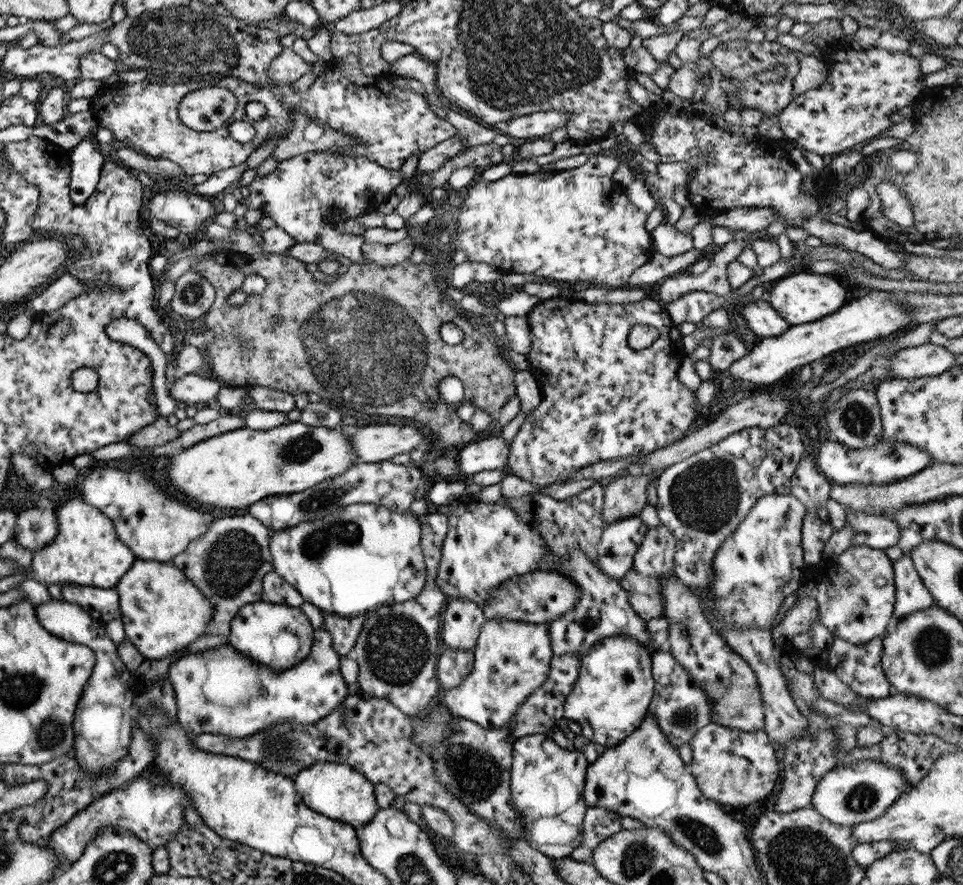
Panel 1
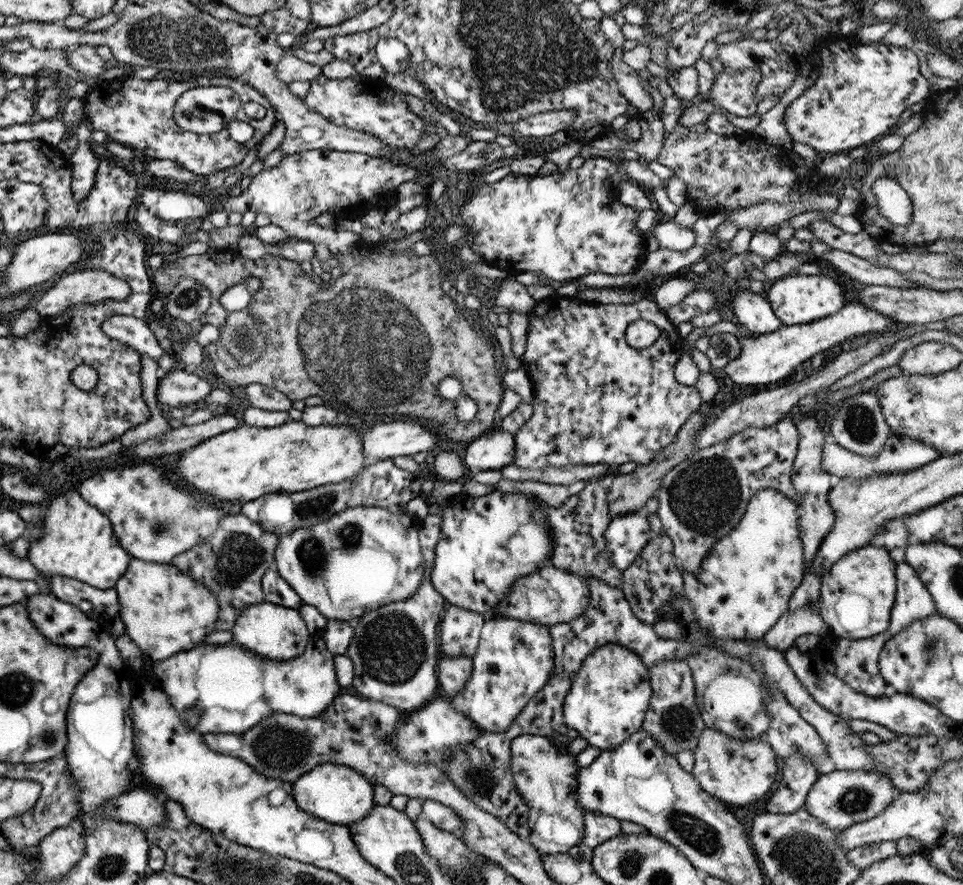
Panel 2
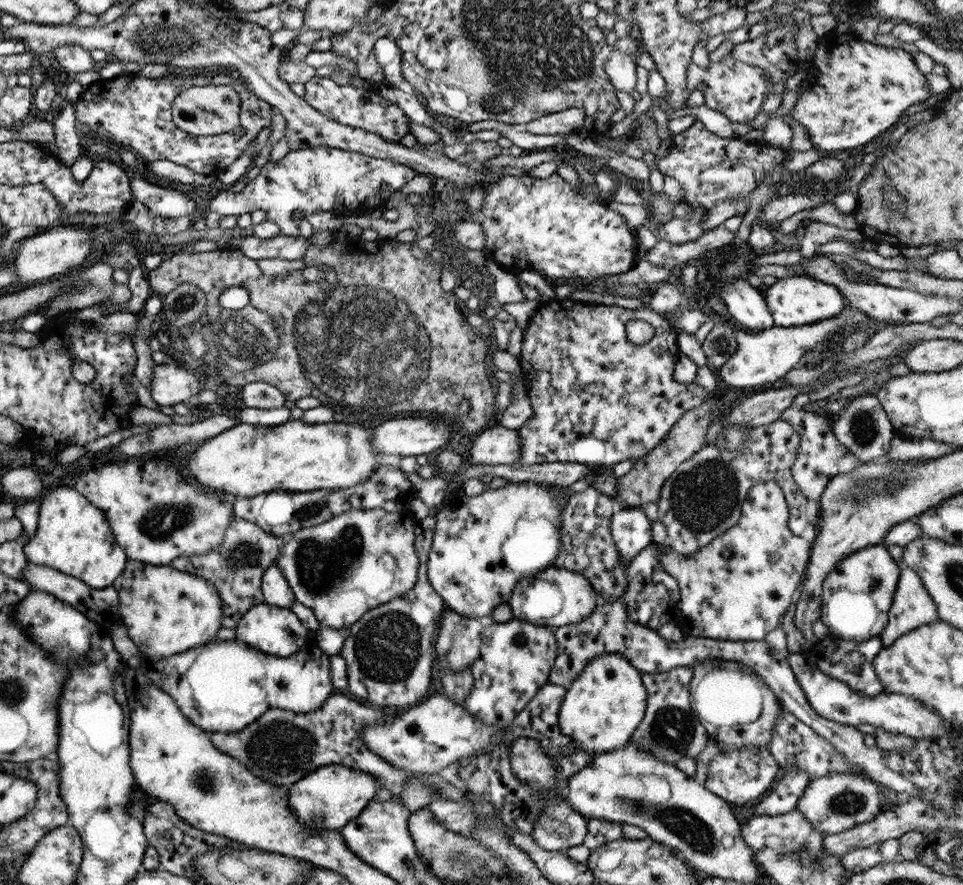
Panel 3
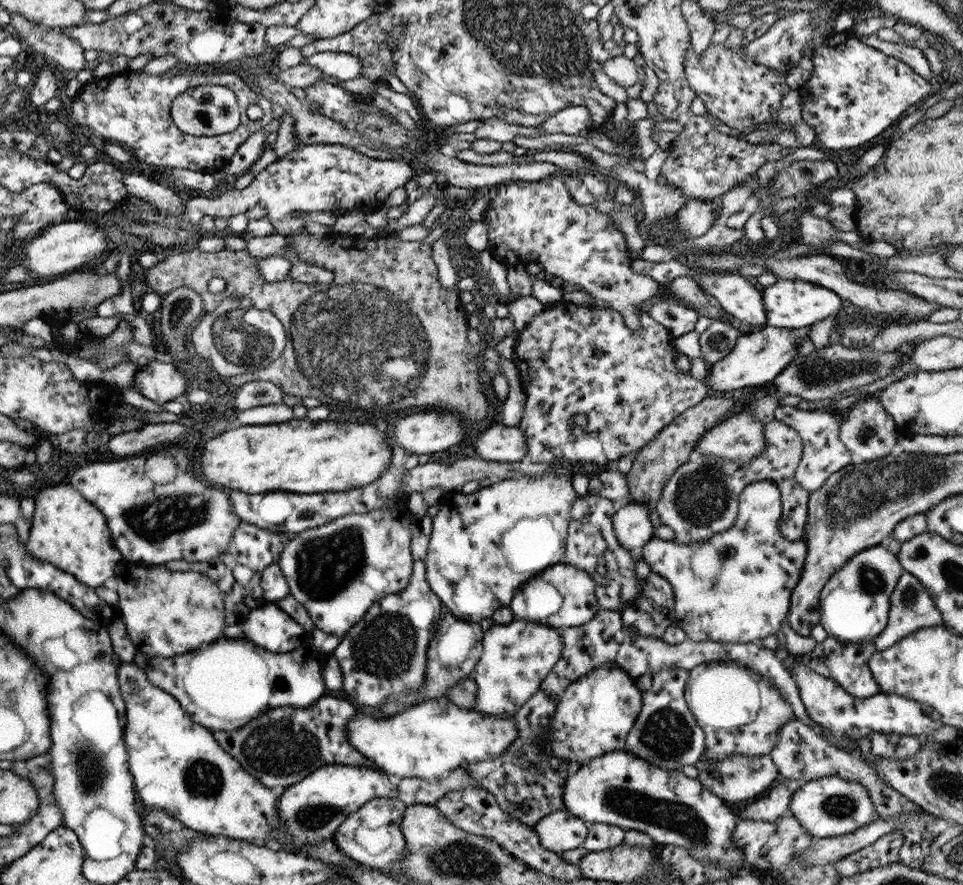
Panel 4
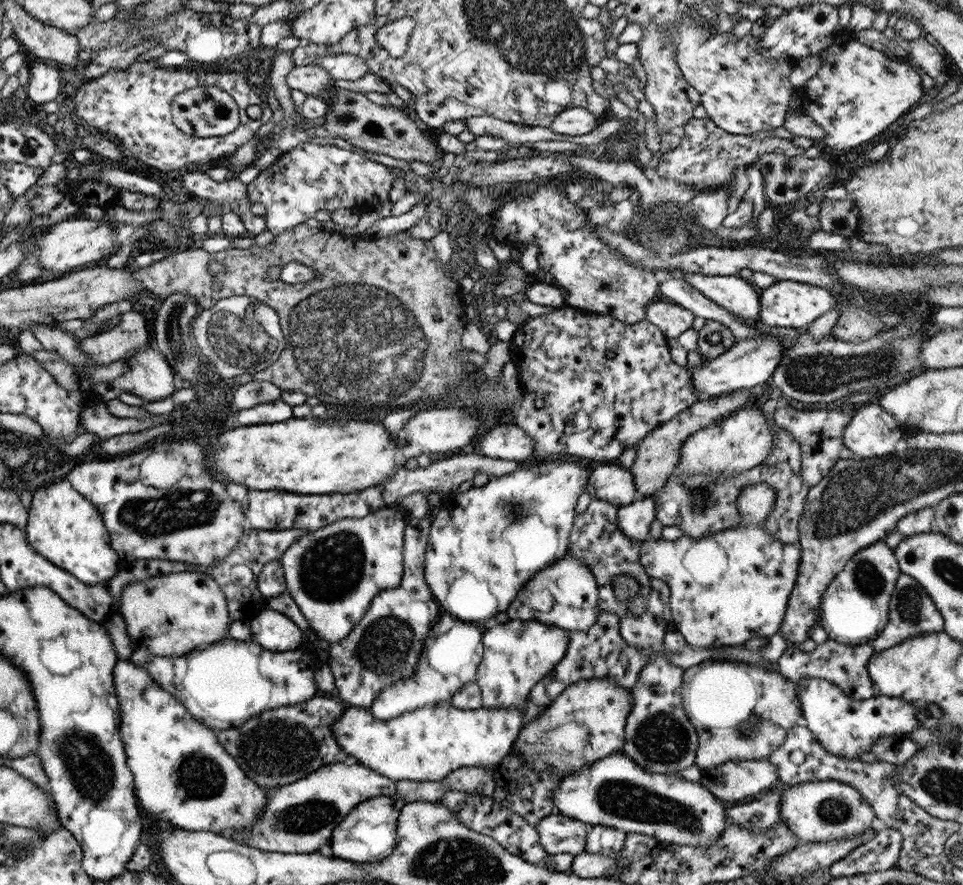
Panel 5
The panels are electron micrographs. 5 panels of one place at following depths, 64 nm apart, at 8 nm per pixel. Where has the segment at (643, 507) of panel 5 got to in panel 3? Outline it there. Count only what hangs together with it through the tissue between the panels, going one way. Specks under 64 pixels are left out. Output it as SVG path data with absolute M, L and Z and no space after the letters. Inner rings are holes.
M623 507L611 515L610 535L623 562L653 541L650 523L641 507Z

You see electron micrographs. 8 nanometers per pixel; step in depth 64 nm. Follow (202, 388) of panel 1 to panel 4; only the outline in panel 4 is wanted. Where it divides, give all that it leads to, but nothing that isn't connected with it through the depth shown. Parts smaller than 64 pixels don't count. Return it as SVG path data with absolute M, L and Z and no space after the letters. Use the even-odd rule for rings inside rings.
M143 359L143 364L140 369L134 372L134 390L139 392L147 400L154 400L159 405L164 404L169 400L176 400L178 396L181 396L186 389L186 386L190 383L185 379L184 373L181 373L174 365L173 362L168 362L156 359Z

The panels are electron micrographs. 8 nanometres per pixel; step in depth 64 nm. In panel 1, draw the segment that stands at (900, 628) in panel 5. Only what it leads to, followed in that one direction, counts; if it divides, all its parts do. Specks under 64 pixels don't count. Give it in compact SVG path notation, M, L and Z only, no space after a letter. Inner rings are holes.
M907 553L892 561L894 582L894 607L892 623L909 616L910 612L925 610L934 606L934 600L923 586L921 579L913 567L913 560Z

